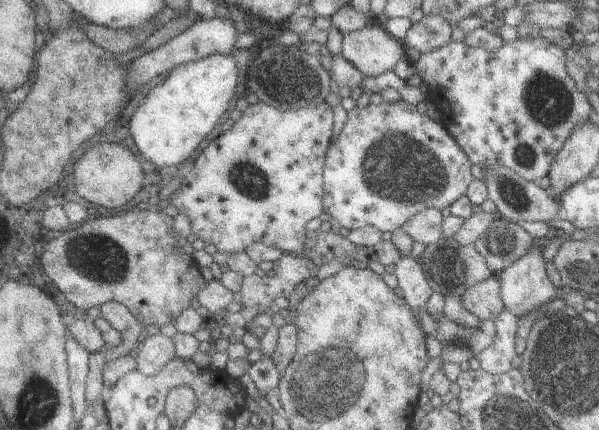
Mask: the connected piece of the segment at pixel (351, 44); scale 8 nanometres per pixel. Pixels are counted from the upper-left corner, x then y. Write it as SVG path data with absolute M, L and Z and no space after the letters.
M379 21L343 34L340 56L364 76L373 77L390 70L404 56L404 45L392 38Z

